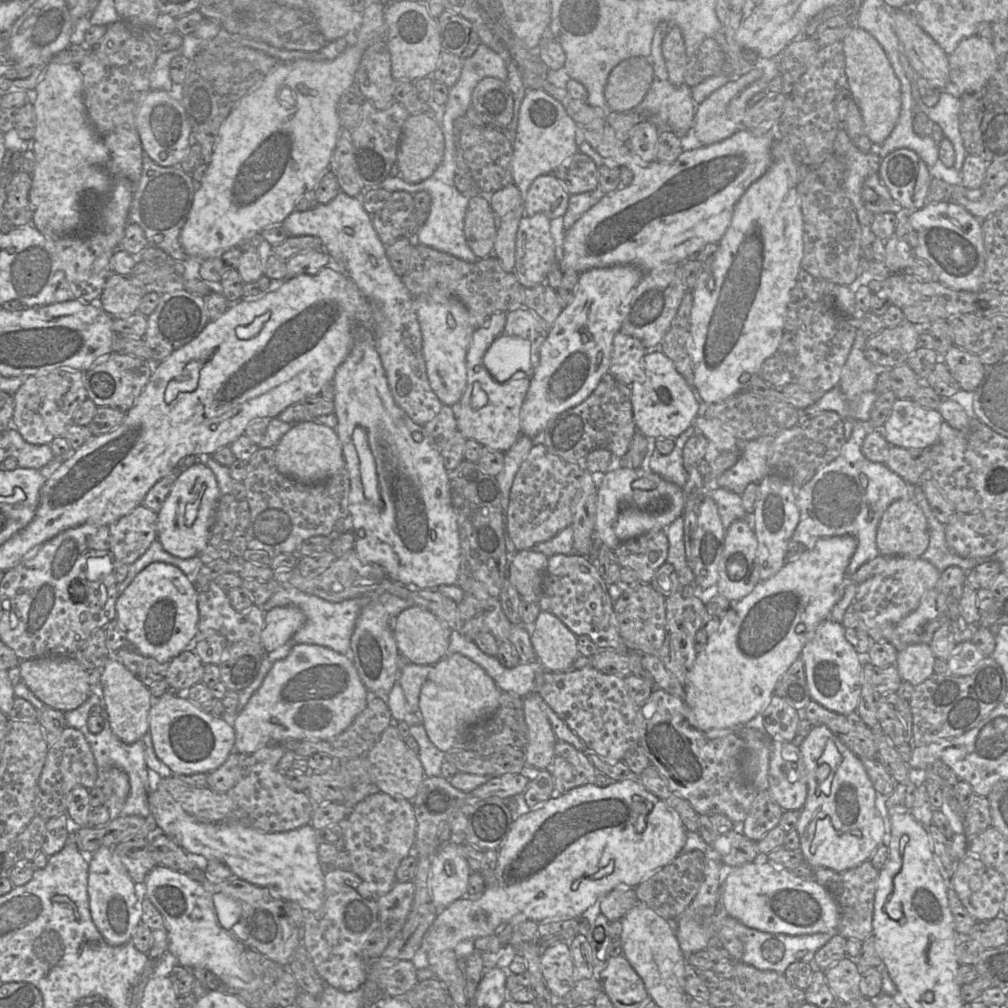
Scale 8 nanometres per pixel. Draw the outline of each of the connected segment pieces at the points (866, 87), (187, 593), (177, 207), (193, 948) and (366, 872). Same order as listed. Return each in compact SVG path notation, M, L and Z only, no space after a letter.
M854 25L842 40L848 89L859 106L865 132L873 145L881 145L893 131L901 110L900 80L883 47L866 30Z
M153 562L118 596L116 620L136 651L160 663L169 662L185 650L197 633L199 609L195 585L178 567Z
M144 153L142 173L135 183L129 208L129 222L143 229L149 246L165 251L176 261L185 261L190 258L180 244L180 233L188 220L194 196L200 184L179 166L160 166Z
M157 865L151 870L144 882L145 897L155 906L164 918L168 931L168 952L173 954L179 965L189 969L200 967L215 974L222 984L228 986L230 978L237 978L249 983L254 979L251 966L246 961L245 949L241 942L231 937L217 920L211 895L200 883L192 879L189 874L174 871L166 866Z
M376 791L357 803L342 823L345 850L351 859L351 871L359 876L365 884L366 890L374 897L387 894L396 882L396 870L400 862L408 856L415 843L416 818L413 805L403 797L393 797Z

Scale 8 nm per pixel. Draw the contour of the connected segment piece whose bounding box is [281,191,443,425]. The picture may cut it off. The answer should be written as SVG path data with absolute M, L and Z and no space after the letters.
M340 191L335 198L326 204L318 204L306 211L294 210L281 224L284 225L290 236L313 235L320 238L324 250L333 258L330 258L326 266L335 271L345 272L356 283L372 306L375 347L395 403L416 424L424 425L433 419L441 410L443 403L434 393L428 381L422 351L422 334L414 299L392 268L386 255L385 245L379 239L371 215L364 210L360 197L351 197Z

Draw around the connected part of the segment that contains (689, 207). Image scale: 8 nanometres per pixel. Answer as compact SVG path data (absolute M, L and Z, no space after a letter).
M548 81L544 82L542 89L564 106L568 115L574 120L577 127L583 132L585 140L597 153L600 154L601 157L603 157L606 161L614 161L620 168L627 167L633 173L633 180L630 185L625 188L618 188L614 191L602 195L600 200L594 206L585 212L570 229L566 230L563 243L564 264L567 268L572 269L578 273L582 273L592 268L602 268L614 265L634 265L641 268L645 273L668 264L683 263L685 260L695 257L695 255L705 245L709 243L719 243L731 223L736 203L739 201L748 187L766 173L771 164L771 147L777 136L776 132L773 132L772 134L755 135L743 127L741 127L729 138L726 138L720 142L707 146L685 149L673 162L661 162L656 160L645 162L630 150L627 143L620 141L616 137L614 129L607 123L605 119L606 114L602 108L593 107L587 102L576 100L571 97L565 88L557 87Z

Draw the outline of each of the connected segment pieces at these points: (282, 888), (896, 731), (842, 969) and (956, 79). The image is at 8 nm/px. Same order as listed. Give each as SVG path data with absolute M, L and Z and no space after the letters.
M163 788L151 791L148 796L151 815L159 830L174 840L187 853L204 856L226 864L233 876L259 887L267 887L273 898L297 902L306 912L318 911L324 902L325 867L319 861L318 833L309 823L286 832L264 832L247 826L199 821L186 813L174 798Z
M896 692L881 695L878 708L879 725L895 746L909 744L913 737L913 717L909 701L900 698Z
M844 957L824 970L824 976L836 1000L847 1004L863 997L861 977L854 959Z
M977 34L962 39L948 60L950 82L942 91L957 97L982 89L1001 67L992 41Z

